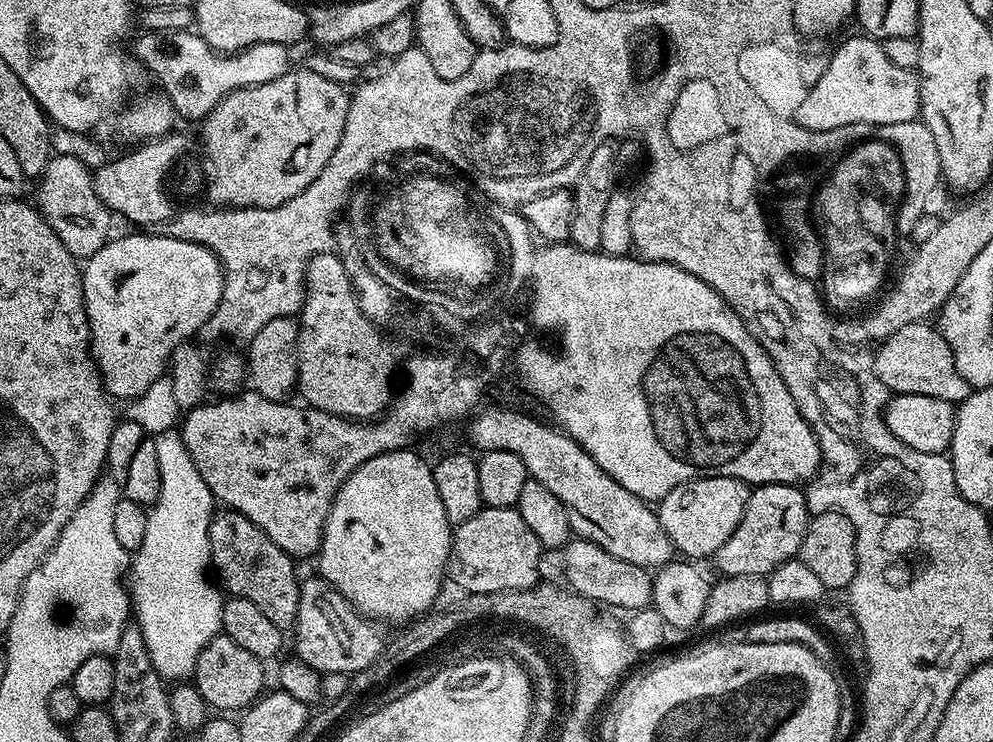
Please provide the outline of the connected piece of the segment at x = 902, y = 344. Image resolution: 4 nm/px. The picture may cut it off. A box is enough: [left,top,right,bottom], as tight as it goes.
[874,322,974,406]

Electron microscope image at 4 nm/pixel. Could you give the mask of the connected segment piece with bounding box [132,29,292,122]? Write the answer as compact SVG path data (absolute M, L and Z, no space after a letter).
M184 29L169 35L169 51L161 33L148 30L142 34L132 49L135 61L152 72L162 86L163 95L171 102L173 111L186 120L201 121L234 90L276 81L292 66L287 45L280 43L256 43L237 53L225 54L209 46L199 33Z

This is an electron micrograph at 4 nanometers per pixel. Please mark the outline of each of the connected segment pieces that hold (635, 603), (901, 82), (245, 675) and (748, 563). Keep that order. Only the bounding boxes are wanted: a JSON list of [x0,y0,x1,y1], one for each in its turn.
[[562,538,653,610],[796,34,920,132],[194,634,266,714],[714,484,808,578]]

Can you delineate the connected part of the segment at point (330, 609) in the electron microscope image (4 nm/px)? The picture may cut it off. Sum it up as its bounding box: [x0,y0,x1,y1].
[295,574,385,674]

